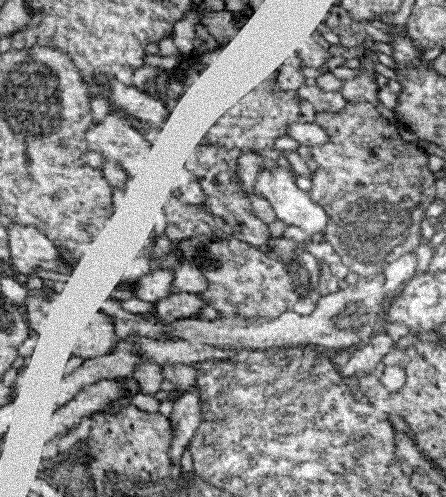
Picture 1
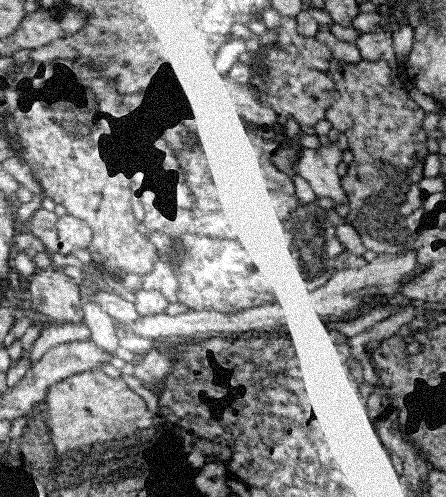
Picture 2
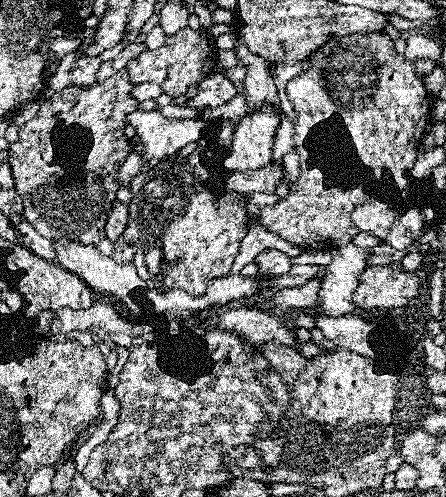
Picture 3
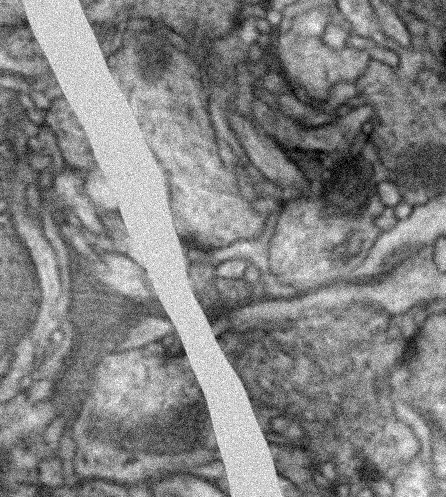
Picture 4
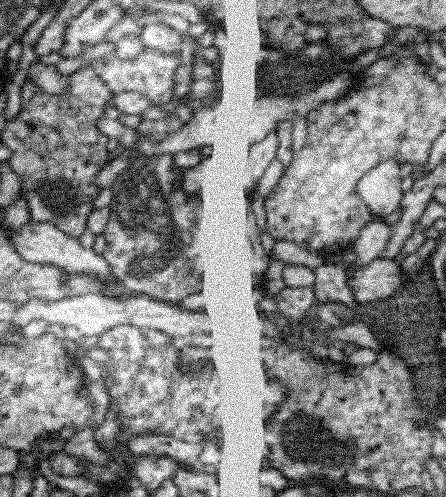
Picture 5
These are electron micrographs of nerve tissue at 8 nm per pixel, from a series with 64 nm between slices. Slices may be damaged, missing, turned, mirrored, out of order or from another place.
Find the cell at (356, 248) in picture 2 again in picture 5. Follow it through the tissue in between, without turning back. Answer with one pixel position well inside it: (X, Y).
(97, 220)

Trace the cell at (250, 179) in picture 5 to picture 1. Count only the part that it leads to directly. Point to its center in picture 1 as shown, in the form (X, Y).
(122, 146)

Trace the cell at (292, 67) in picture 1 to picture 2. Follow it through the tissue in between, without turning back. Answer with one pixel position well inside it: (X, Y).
(306, 27)

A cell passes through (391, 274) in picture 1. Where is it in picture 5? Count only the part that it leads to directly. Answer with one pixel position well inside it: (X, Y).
(16, 216)

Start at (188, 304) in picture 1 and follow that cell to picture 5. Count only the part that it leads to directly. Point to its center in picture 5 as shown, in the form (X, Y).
(299, 276)

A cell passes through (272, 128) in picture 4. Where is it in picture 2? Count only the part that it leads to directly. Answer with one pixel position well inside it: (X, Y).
(319, 168)

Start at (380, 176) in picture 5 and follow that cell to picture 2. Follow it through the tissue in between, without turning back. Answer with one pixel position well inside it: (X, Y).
(72, 232)

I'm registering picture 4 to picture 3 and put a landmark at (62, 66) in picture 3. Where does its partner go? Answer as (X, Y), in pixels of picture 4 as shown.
(431, 47)

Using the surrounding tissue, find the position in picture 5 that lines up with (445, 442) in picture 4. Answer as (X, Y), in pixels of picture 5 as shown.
(24, 458)

